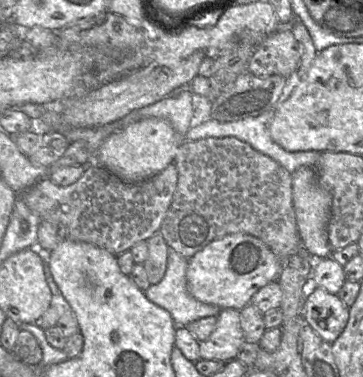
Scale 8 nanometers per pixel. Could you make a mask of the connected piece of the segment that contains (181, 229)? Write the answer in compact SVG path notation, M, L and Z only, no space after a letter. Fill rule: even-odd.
M236 137L202 138L181 143L174 159L178 180L159 234L166 244L189 259L213 240L229 234L248 234L264 242L274 255L288 259L303 249L292 200L292 173Z

